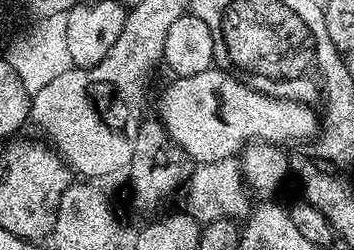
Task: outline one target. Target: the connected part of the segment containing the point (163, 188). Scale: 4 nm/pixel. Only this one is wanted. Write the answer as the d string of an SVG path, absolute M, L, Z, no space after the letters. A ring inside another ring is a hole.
M147 117L139 124L139 132L133 145L133 157L129 174L131 174L131 199L143 215L154 216L162 212L167 202L186 188L196 169L196 162L187 155L185 149L175 144L167 132L166 126L158 118Z

